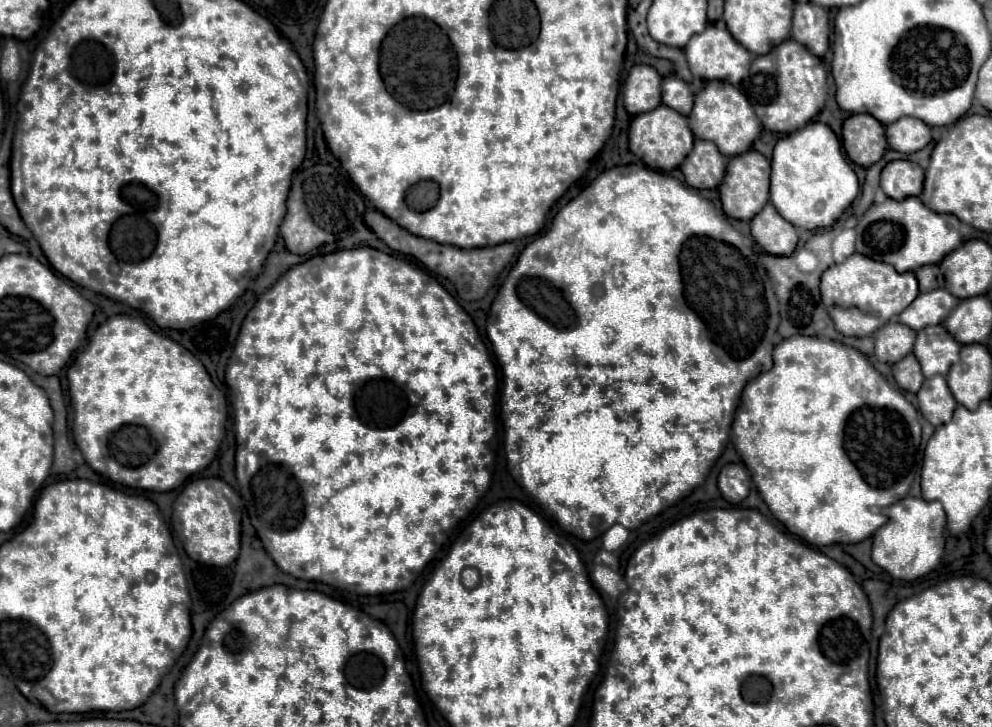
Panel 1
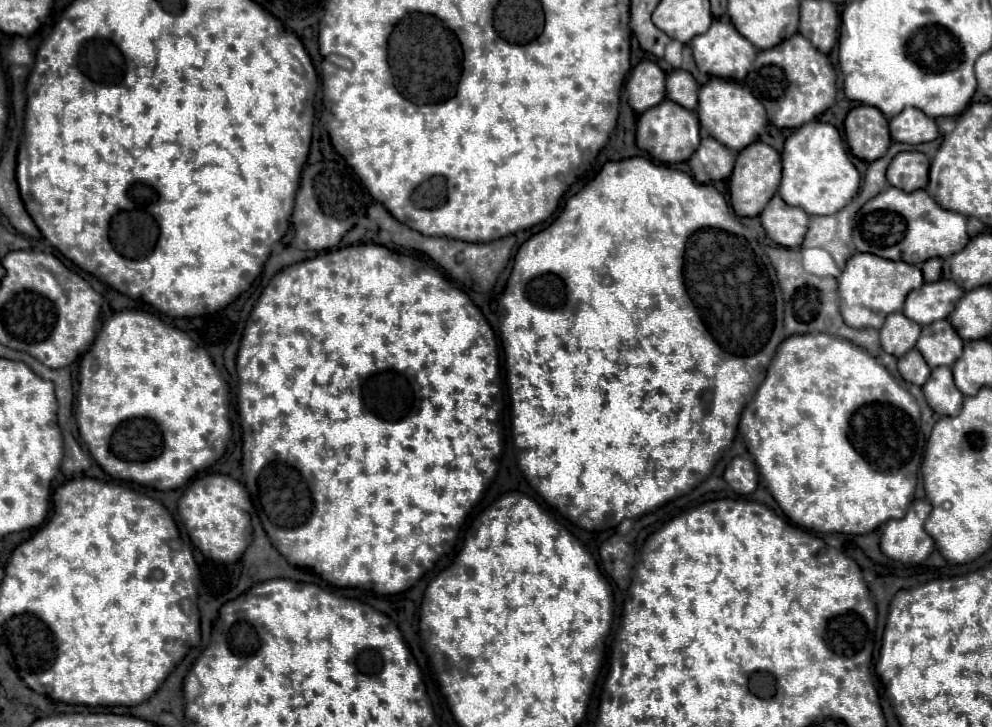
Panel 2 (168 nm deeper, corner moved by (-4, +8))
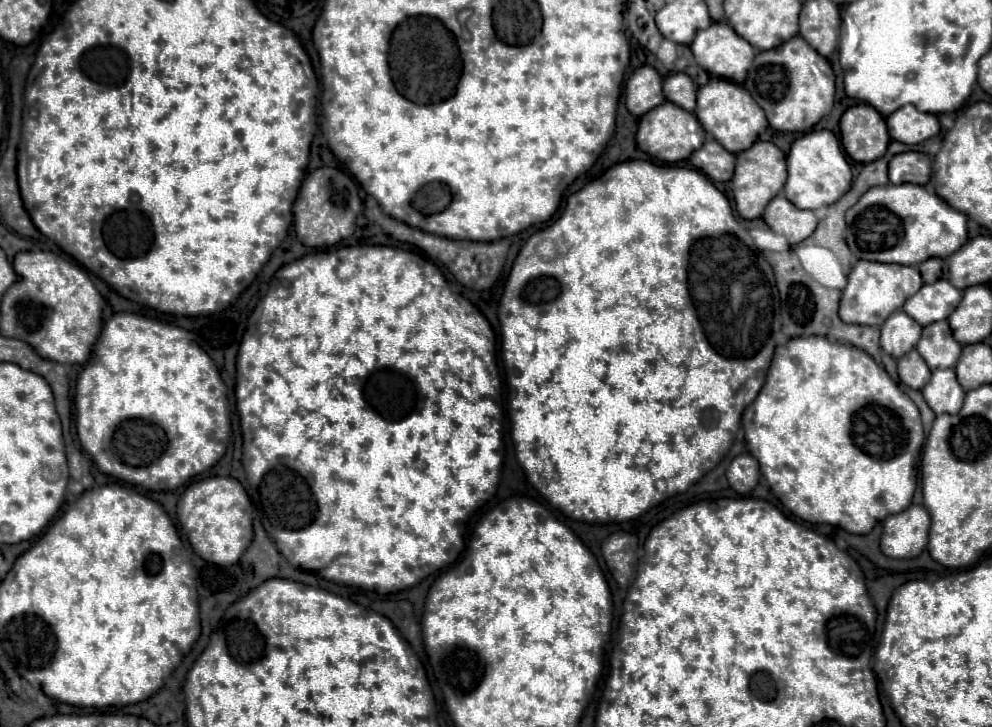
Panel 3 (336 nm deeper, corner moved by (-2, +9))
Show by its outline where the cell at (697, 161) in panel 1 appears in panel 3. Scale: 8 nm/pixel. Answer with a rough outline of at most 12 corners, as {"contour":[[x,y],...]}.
{"contour":[[717,140],[691,154],[691,164],[715,182],[733,178],[735,156]]}

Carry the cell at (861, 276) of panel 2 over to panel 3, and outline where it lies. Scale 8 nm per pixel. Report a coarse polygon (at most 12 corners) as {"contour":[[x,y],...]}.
{"contour":[[857,262],[839,316],[881,326],[921,286],[915,266]]}

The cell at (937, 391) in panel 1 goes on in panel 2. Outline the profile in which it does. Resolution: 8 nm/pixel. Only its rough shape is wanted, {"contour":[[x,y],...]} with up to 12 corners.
{"contour":[[935,367],[923,385],[929,407],[957,415],[963,395],[949,367]]}

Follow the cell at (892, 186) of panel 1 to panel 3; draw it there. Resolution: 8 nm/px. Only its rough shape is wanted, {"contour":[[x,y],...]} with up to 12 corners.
{"contour":[[901,152],[889,162],[893,184],[927,184],[931,158]]}

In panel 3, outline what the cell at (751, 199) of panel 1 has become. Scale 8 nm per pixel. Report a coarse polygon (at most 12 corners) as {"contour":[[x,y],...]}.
{"contour":[[759,140],[737,154],[737,214],[759,218],[783,190],[785,154]]}

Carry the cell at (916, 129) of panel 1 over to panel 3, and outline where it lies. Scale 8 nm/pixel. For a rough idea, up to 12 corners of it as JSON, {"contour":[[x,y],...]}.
{"contour":[[911,104],[889,114],[891,140],[919,144],[941,130]]}

